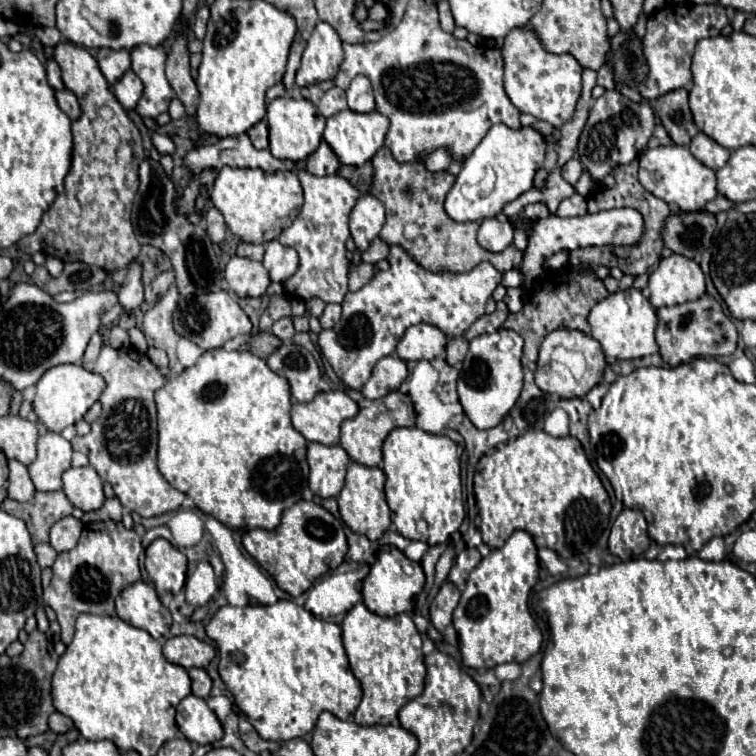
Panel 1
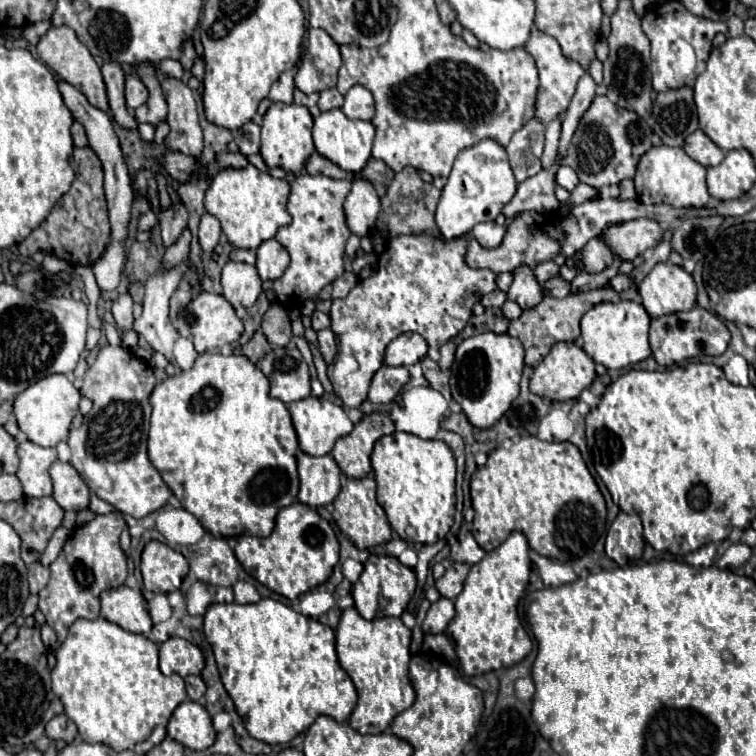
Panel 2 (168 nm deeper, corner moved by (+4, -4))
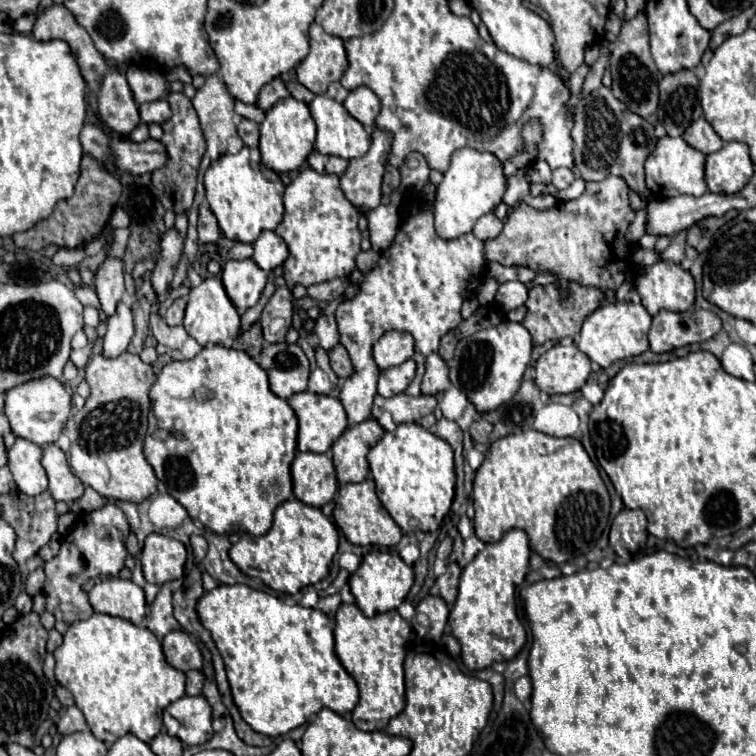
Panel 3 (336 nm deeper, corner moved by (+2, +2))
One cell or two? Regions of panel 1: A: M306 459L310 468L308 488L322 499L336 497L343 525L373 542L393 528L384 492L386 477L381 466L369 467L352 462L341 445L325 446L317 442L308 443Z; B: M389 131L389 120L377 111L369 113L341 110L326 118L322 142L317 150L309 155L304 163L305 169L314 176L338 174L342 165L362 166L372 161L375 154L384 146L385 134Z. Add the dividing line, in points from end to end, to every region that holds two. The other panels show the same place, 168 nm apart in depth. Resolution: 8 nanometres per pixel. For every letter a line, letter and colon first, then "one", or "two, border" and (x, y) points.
A: two, border (350, 461), (346, 468), (342, 488), (336, 497)
B: two, border (322, 141), (336, 155), (341, 165)

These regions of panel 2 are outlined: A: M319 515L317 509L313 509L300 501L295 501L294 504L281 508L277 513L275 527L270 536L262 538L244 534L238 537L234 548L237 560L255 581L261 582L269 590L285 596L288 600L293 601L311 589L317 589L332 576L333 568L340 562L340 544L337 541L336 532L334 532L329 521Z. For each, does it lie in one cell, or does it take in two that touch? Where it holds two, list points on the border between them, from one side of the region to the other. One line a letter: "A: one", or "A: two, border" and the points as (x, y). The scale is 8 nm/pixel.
A: one

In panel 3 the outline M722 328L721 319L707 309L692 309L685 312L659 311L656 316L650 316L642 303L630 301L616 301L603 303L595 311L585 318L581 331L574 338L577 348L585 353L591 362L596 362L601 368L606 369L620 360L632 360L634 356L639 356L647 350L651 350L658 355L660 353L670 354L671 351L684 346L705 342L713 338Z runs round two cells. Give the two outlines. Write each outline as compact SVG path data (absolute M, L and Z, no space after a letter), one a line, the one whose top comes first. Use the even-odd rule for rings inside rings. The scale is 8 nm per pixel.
M627 300L603 303L585 318L574 342L591 362L596 362L601 368L606 369L620 360L632 360L634 356L650 350L648 333L651 324L652 316L642 303Z
M707 309L685 312L659 311L656 316L652 316L648 333L649 349L658 355L669 355L677 348L713 338L721 328L721 319Z

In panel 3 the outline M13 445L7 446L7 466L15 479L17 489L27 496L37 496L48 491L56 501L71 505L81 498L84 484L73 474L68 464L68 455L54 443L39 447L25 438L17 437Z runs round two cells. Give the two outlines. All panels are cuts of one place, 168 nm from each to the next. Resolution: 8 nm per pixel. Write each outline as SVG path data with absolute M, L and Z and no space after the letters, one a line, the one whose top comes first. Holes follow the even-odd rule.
M17 437L16 439L13 445L7 446L7 466L15 479L17 489L27 496L37 496L48 491L48 478L41 465L42 447L25 440L25 438Z
M54 443L42 447L41 465L48 478L48 492L56 501L71 505L81 498L84 484L73 474L68 464L68 455Z

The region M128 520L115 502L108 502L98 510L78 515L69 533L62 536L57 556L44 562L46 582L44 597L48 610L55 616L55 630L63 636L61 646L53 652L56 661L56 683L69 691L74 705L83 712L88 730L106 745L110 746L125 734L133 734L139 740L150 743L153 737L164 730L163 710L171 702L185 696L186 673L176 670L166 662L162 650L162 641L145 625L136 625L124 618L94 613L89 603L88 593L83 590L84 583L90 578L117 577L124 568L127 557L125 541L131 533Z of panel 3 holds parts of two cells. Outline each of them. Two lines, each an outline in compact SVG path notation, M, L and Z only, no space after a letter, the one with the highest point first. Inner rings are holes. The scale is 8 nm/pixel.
M108 502L98 510L78 515L69 533L62 536L61 547L57 556L44 562L46 582L44 583L44 597L48 610L55 616L55 630L60 634L79 620L85 620L93 615L94 610L89 603L88 593L83 590L84 583L90 578L117 577L124 568L127 557L125 541L131 533L128 520L115 502Z
M93 613L90 618L71 624L62 636L61 646L53 652L56 683L72 694L74 705L83 712L88 730L95 737L108 746L125 734L133 734L139 740L150 743L153 737L164 730L163 710L171 702L185 696L186 673L166 662L162 641L151 630L124 618Z

